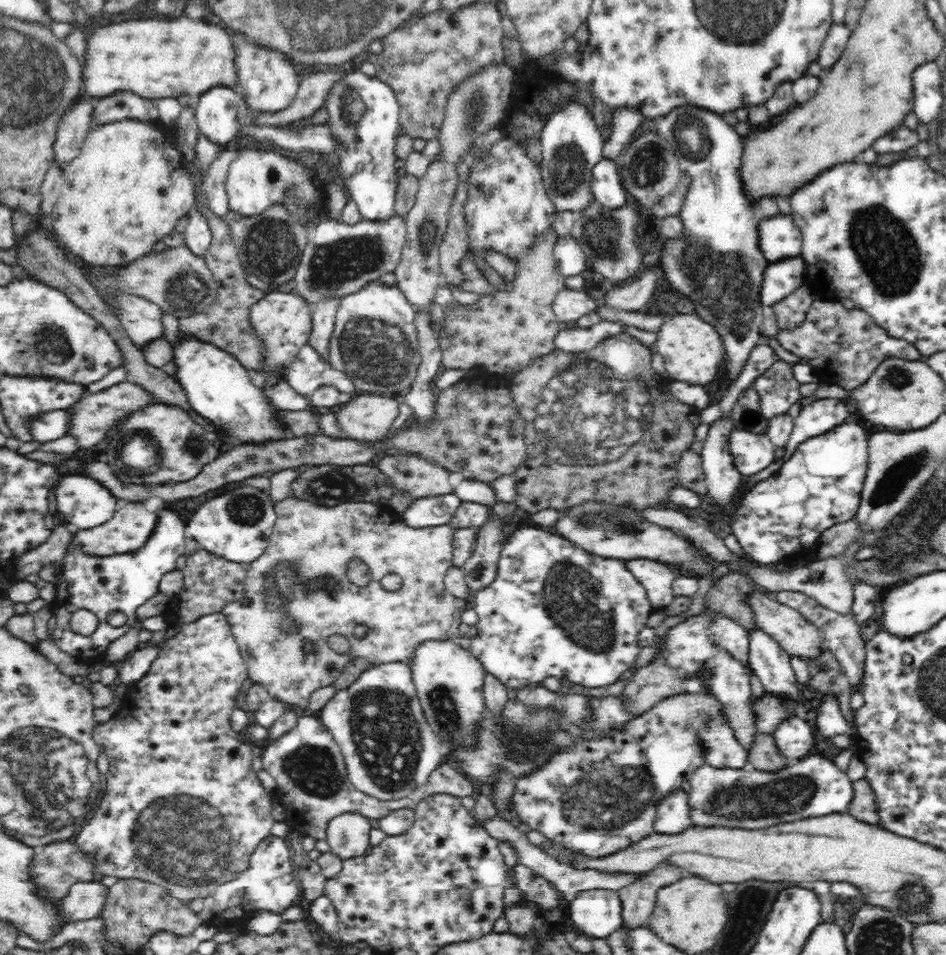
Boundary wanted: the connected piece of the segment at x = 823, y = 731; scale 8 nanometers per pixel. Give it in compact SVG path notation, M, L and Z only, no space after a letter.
M834 695L823 696L816 714L816 728L818 737L829 739L836 734L849 734L853 739L856 737L857 730L852 729L846 718L840 713L838 700Z

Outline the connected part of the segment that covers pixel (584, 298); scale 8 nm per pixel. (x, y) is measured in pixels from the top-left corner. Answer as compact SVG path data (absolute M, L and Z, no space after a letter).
M566 287L557 295L552 306L553 312L560 322L568 323L577 321L593 311L597 311L595 300L584 290L577 291Z

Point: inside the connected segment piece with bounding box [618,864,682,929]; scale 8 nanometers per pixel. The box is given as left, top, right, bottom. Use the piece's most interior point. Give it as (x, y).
(638, 899)

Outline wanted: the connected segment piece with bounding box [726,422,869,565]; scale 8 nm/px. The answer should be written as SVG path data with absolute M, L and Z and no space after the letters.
M846 422L822 436L801 442L773 475L754 484L741 497L726 528L734 534L747 559L768 565L801 557L817 548L818 538L830 526L856 516L869 457L867 433L860 425Z

